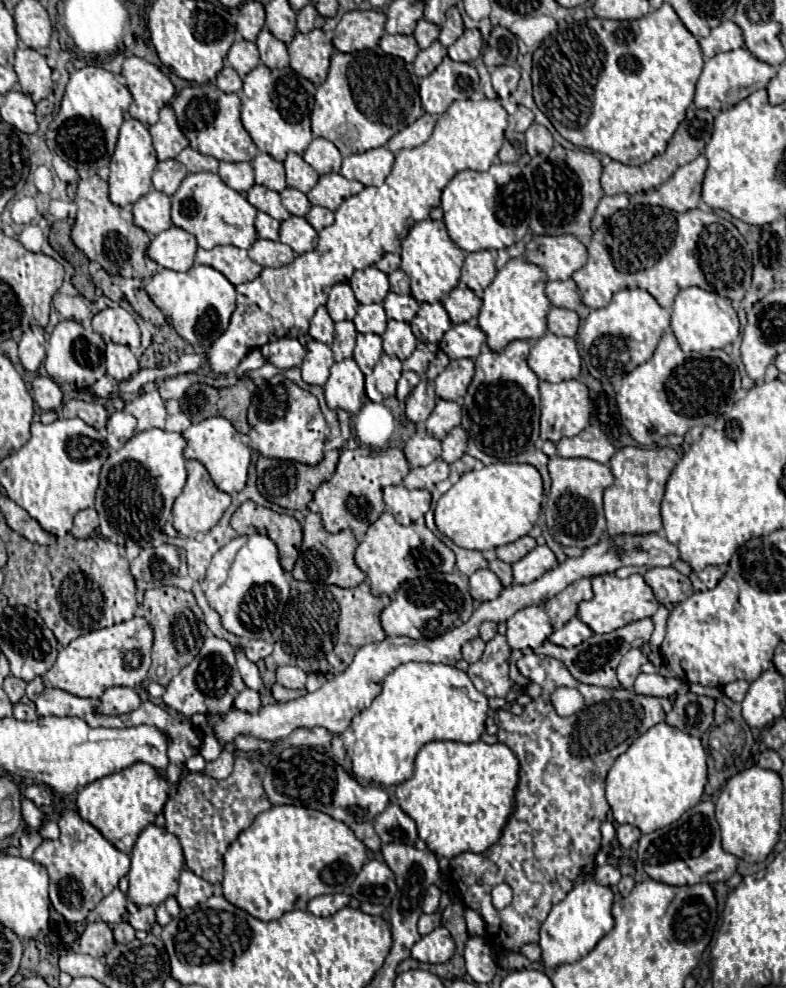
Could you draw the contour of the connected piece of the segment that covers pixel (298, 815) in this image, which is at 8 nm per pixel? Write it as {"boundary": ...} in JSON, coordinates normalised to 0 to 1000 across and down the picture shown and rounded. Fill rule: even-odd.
{"boundary":[[[346,816],[344,820],[333,822],[321,832],[321,836],[313,838],[303,846],[303,850],[293,854],[290,862],[285,864],[285,909],[290,909],[290,913],[313,921],[328,931],[354,931],[361,923],[387,921],[389,915],[402,907],[430,903],[443,905],[466,868],[466,856],[448,844],[448,840],[438,832],[430,832],[407,820],[379,816]]]}

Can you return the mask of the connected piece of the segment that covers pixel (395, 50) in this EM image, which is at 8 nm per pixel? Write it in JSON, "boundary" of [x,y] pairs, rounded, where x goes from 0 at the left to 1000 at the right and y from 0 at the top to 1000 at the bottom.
{"boundary":[[[489,34],[483,40],[483,49],[491,55],[506,57],[517,63],[527,63],[529,55],[532,55],[532,45],[527,40],[527,36],[499,36],[499,34]]]}

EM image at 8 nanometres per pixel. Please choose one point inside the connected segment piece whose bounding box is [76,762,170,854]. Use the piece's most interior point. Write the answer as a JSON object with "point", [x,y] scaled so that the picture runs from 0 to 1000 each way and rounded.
{"point":[154,815]}

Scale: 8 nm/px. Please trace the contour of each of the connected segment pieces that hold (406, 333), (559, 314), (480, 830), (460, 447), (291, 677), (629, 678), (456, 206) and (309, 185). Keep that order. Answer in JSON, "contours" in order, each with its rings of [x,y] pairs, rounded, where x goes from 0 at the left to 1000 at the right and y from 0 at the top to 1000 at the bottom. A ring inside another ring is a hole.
{"contours":[[[[494,324],[494,332],[486,338],[486,344],[489,344],[489,356],[509,364],[517,364],[529,352],[529,340],[524,338],[519,326]]],[[[702,310],[700,318],[697,318],[697,334],[707,340],[725,340],[730,342],[735,336],[735,318],[720,312],[707,312]]],[[[545,751],[529,765],[524,787],[504,798],[504,806],[511,820],[527,828],[545,858],[573,870],[595,860],[616,862],[639,846],[656,818],[659,779],[656,763],[639,751]]],[[[580,433],[570,439],[570,443],[562,445],[562,466],[567,466],[570,470],[580,468],[588,460],[593,460],[595,453],[595,439],[590,433]]],[[[356,674],[351,678],[351,690],[361,696],[387,696],[389,680],[384,680],[377,674]]],[[[804,656],[799,662],[794,662],[789,674],[784,676],[784,684],[786,684],[791,696],[804,698],[807,688],[809,688],[809,684],[814,682],[814,674],[817,674],[819,670],[824,670],[824,668],[822,668],[822,664],[817,662],[814,656]]],[[[626,166],[621,174],[583,174],[562,194],[565,227],[573,241],[593,255],[636,253],[672,235],[674,194],[659,166]]],[[[374,154],[366,156],[361,168],[364,168],[366,188],[369,188],[369,190],[377,190],[377,192],[382,192],[382,194],[387,194],[387,196],[394,194],[394,192],[402,188],[405,180],[407,180],[405,174],[402,174],[394,166],[389,166],[382,156],[374,156]]]]}

